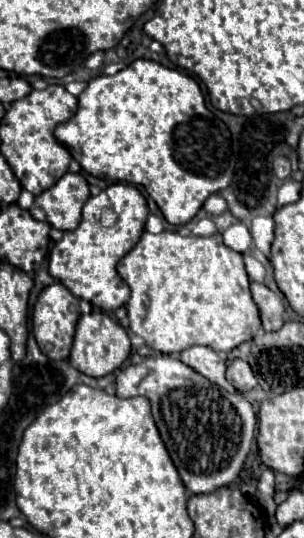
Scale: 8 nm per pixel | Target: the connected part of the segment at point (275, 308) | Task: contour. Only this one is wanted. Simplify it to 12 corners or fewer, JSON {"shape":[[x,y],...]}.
{"shape":[[252,283],[252,297],[266,331],[284,325],[284,303],[266,285]]}

